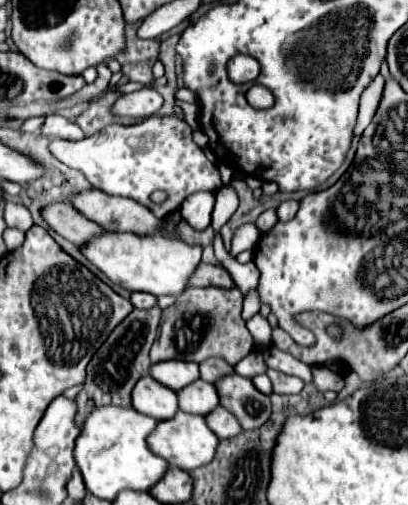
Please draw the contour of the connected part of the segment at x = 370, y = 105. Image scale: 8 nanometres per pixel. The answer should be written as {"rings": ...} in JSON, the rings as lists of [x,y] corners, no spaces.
{"rings":[[[379,73],[372,81],[365,92],[361,94],[361,104],[359,104],[359,116],[357,116],[357,124],[355,124],[355,136],[361,136],[363,130],[369,126],[369,122],[373,120],[373,114],[377,110],[377,102],[381,102],[381,90],[385,86],[385,80]]]}

